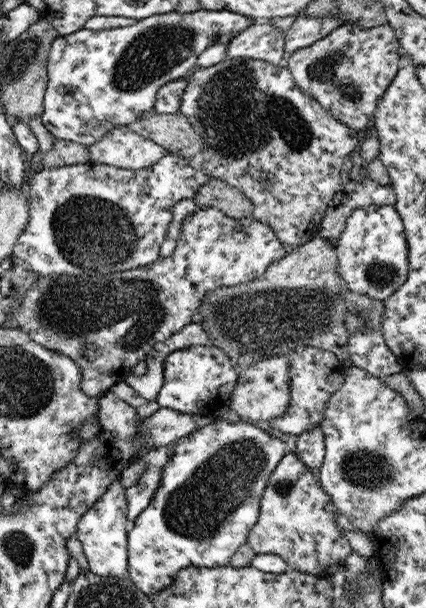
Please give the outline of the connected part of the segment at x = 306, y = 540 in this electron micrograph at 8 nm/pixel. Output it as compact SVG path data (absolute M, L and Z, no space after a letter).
M290 453L282 457L272 474L260 499L258 523L247 537L248 547L255 554L279 556L291 569L315 576L331 564L344 564L353 549L336 523L337 508L319 485L317 472Z

